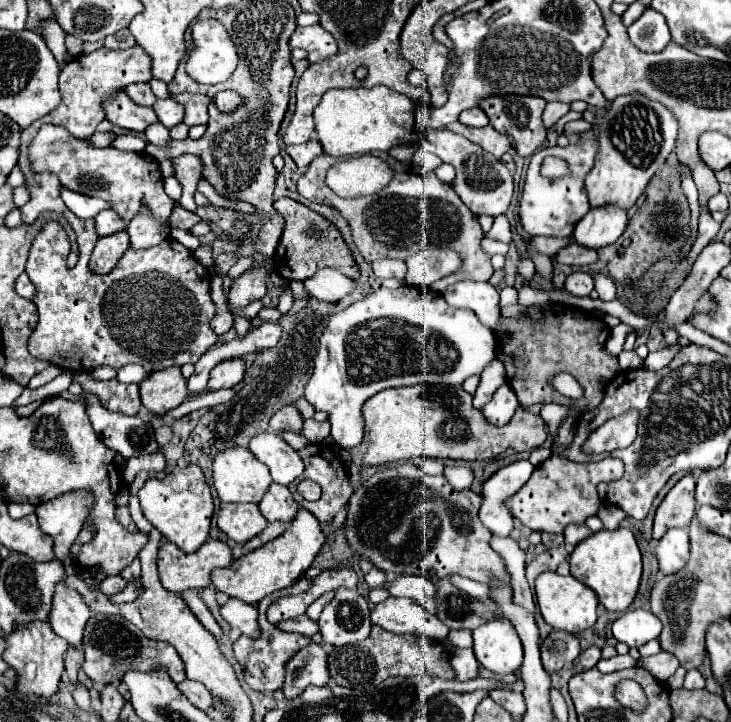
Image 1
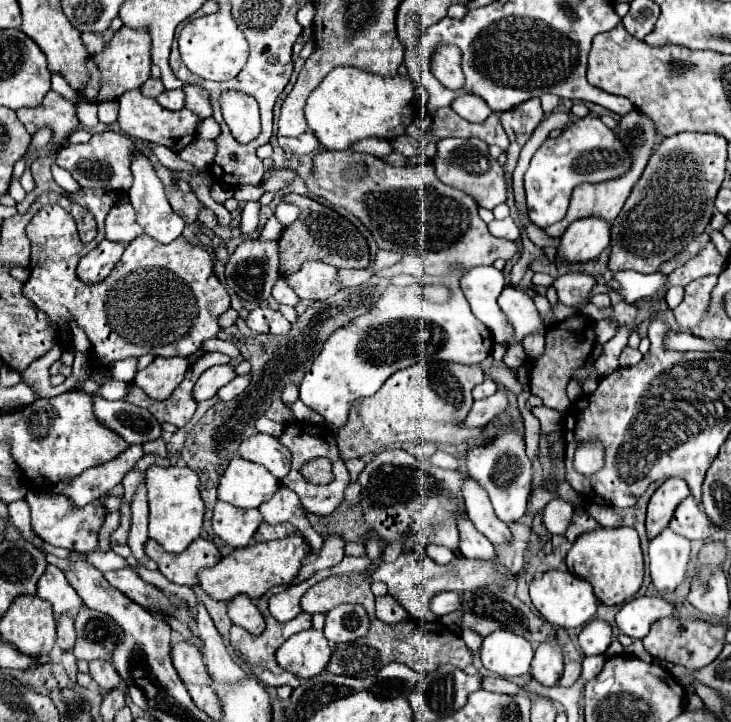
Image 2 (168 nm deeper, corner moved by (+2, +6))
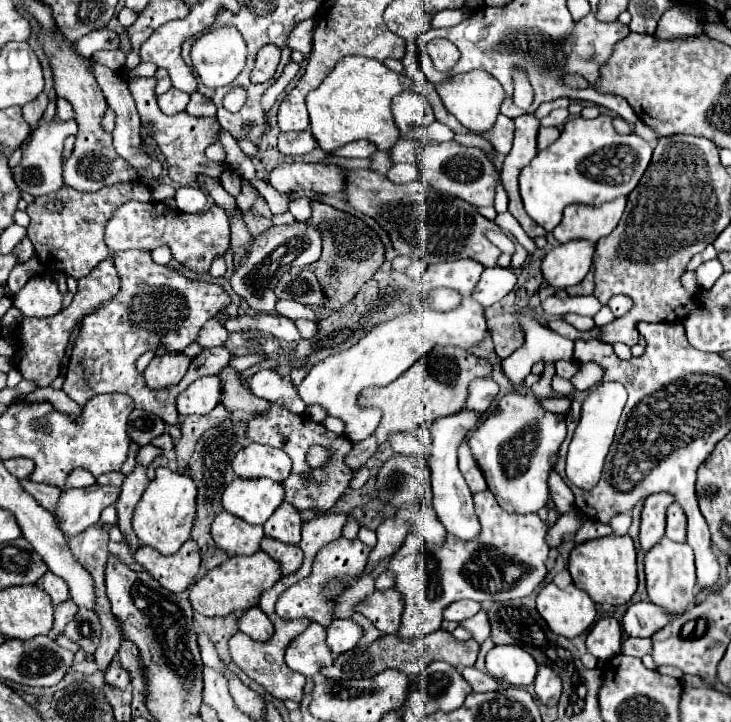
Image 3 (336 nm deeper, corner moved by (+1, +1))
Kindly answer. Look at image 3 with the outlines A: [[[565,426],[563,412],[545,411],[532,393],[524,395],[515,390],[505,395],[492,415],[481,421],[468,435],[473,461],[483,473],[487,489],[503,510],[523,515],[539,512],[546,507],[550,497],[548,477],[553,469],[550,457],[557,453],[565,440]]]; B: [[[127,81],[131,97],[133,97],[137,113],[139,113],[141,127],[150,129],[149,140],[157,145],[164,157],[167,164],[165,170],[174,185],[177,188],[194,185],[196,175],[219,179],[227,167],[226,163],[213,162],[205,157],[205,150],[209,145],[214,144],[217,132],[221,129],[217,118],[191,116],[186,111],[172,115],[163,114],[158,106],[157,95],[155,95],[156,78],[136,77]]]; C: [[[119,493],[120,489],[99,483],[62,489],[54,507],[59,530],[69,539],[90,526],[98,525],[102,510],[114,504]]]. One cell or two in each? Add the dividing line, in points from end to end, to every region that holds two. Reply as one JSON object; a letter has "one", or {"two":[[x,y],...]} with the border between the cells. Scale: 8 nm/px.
{"A":"one","B":"one","C":"one"}

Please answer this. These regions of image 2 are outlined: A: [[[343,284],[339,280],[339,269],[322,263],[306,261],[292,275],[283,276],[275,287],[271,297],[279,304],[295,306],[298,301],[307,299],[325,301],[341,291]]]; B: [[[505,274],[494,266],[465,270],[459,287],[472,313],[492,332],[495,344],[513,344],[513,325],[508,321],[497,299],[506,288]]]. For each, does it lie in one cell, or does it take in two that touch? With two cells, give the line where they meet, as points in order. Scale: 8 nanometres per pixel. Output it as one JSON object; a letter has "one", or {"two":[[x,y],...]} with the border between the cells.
{"A":{"two":[[282,277],[290,288],[301,299]]},"B":"one"}

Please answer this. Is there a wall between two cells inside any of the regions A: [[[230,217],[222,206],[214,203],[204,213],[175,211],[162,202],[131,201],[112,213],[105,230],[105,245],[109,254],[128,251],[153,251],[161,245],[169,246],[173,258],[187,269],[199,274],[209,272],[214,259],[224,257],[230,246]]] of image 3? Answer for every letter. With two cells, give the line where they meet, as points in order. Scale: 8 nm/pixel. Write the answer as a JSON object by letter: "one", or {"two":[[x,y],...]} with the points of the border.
{"A":"one"}

